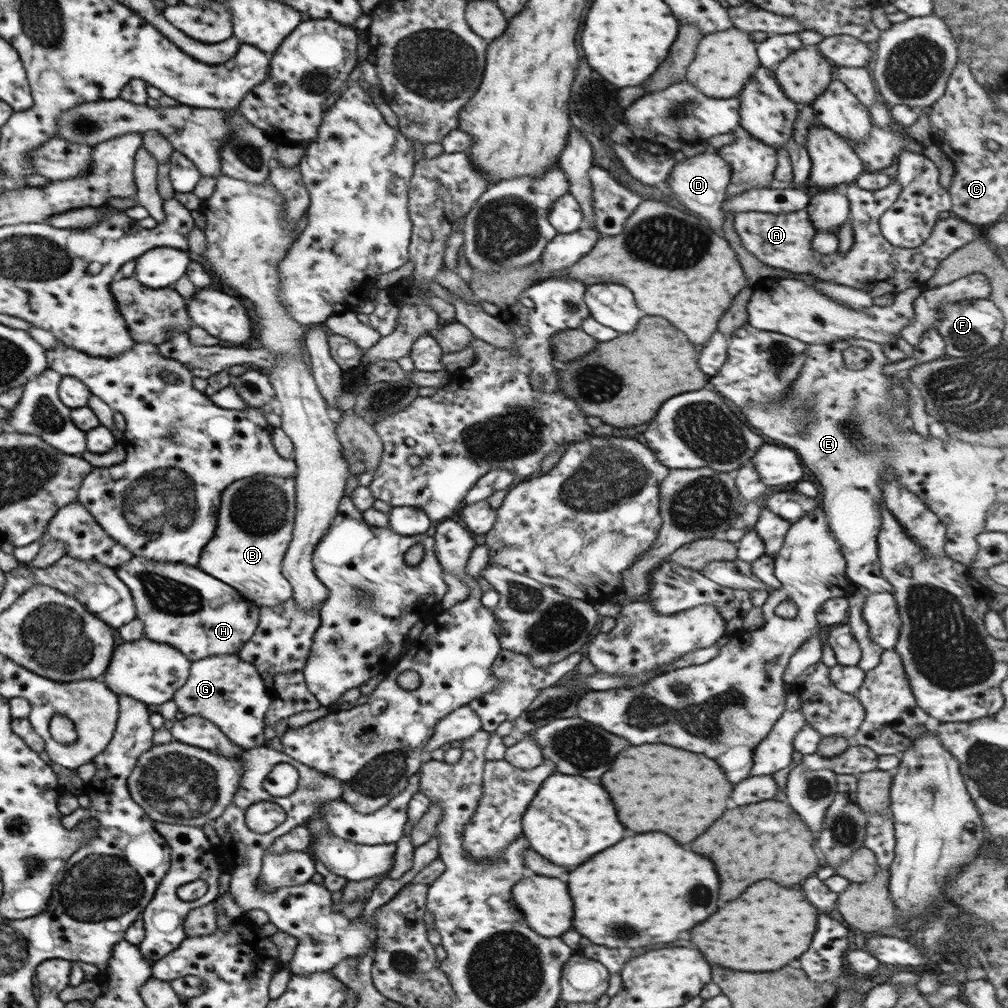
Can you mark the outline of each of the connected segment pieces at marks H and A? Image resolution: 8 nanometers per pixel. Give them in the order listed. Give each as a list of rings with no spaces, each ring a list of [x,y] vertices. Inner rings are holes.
[[[132,556],[125,564],[114,568],[115,576],[131,594],[136,618],[143,623],[145,638],[176,648],[193,662],[217,655],[236,655],[239,648],[251,638],[258,623],[258,608],[227,584],[215,580],[196,566],[181,563],[157,562]]]
[[[891,180],[887,186],[873,191],[863,190],[856,184],[844,188],[852,218],[852,245],[847,253],[821,255],[811,249],[810,242],[816,231],[811,226],[806,210],[800,215],[736,212],[733,215],[733,230],[743,249],[761,264],[793,273],[813,274],[827,282],[859,289],[871,297],[887,293],[895,295],[930,279],[943,259],[971,242],[977,235],[976,226],[951,215],[937,219],[929,236],[917,247],[907,249],[889,244],[879,232],[879,217],[895,202],[901,187],[896,180]]]

